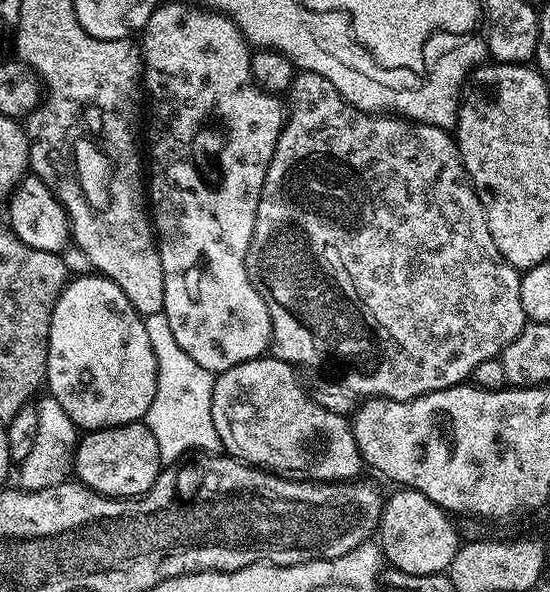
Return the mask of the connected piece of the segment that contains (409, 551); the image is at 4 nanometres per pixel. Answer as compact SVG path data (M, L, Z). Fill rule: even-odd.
M408 488L394 489L394 494L384 499L381 507L379 545L384 558L394 570L415 576L445 574L459 547L457 530L448 513L423 492Z

